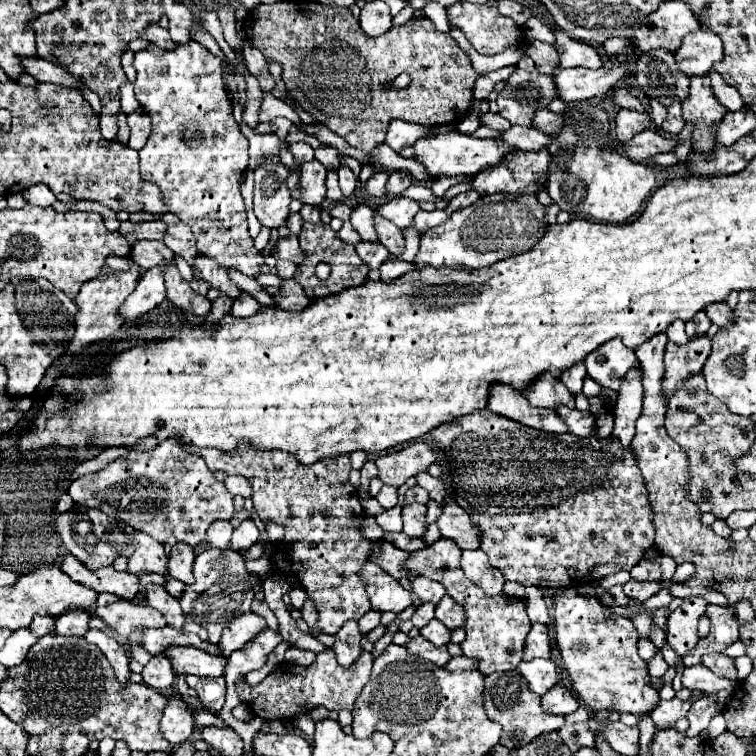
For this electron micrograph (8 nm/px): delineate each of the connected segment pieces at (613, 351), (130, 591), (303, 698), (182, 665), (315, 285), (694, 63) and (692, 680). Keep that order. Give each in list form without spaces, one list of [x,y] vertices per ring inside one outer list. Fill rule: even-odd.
[[[613,338],[603,346],[599,346],[599,350],[591,352],[585,358],[585,366],[587,366],[587,374],[599,386],[617,392],[621,378],[627,374],[627,370],[639,368],[639,360],[635,358],[635,352],[631,348],[623,346],[619,338]]]
[[[67,554],[61,570],[67,576],[71,576],[75,582],[95,590],[97,594],[99,592],[111,592],[111,594],[125,598],[125,600],[135,600],[137,596],[145,594],[139,586],[137,576],[133,576],[129,572],[117,572],[113,566],[105,566],[105,568],[99,568],[93,572],[89,568],[85,568],[75,556]]]
[[[327,648],[325,652],[319,652],[317,660],[307,668],[283,662],[257,686],[249,686],[249,684],[245,684],[243,678],[239,678],[237,694],[241,696],[241,700],[249,706],[249,710],[255,716],[259,716],[265,721],[289,721],[299,714],[311,712],[317,706],[325,706],[327,710],[335,710],[335,712],[353,710],[355,700],[359,698],[363,686],[369,680],[371,666],[373,666],[371,652],[363,652],[359,662],[355,662],[355,666],[345,670],[343,666],[339,666],[339,662],[335,662],[335,652],[331,648]]]
[[[167,646],[163,654],[171,660],[175,674],[195,674],[203,678],[221,676],[227,660],[223,656],[211,656],[205,650],[193,646]]]
[[[303,224],[303,230],[299,234],[299,244],[301,244],[301,250],[307,254],[305,262],[299,266],[297,274],[295,274],[295,280],[305,288],[305,292],[309,296],[329,296],[329,294],[335,294],[335,292],[341,292],[343,288],[351,288],[351,286],[359,286],[365,282],[367,278],[367,272],[369,268],[361,262],[361,258],[357,256],[355,252],[355,246],[353,244],[347,244],[339,238],[337,232],[333,232],[327,224]],[[319,262],[325,262],[331,266],[331,274],[327,280],[319,280],[315,276],[315,266]]]
[[[701,28],[687,34],[687,38],[683,38],[683,46],[679,46],[673,56],[679,70],[683,70],[683,74],[687,74],[689,78],[703,76],[713,64],[723,58],[723,44],[719,36],[711,34],[711,30]]]
[[[703,664],[685,668],[681,682],[683,682],[683,688],[687,688],[687,690],[701,690],[707,694],[717,694],[719,690],[733,692],[733,688],[735,688],[735,682],[731,682],[727,678],[719,678],[717,674],[707,670]]]

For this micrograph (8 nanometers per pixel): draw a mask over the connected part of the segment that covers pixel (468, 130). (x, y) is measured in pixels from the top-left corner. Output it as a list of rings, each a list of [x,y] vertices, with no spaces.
[[[469,114],[469,116],[467,116],[467,118],[463,118],[455,128],[457,128],[457,132],[461,132],[461,134],[473,134],[479,126],[481,126],[479,118],[477,118],[477,116],[473,116],[473,114]]]

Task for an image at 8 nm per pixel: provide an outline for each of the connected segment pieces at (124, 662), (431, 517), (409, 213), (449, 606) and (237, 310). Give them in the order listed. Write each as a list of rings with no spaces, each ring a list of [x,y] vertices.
[[[89,630],[85,634],[85,638],[89,642],[93,642],[105,656],[107,660],[111,662],[113,670],[115,670],[115,676],[119,680],[119,684],[129,684],[129,676],[131,676],[131,670],[129,670],[129,656],[127,656],[127,650],[123,644],[119,644],[115,638],[109,638],[105,632],[101,630]]]
[[[431,499],[427,503],[427,516],[426,516],[426,520],[427,520],[427,524],[428,525],[437,520],[437,518],[442,513],[442,509],[443,509],[444,505],[445,505],[444,503],[439,503],[437,501],[433,500],[433,499]]]
[[[393,198],[393,200],[385,202],[385,204],[381,204],[377,208],[377,212],[383,218],[391,220],[397,228],[407,228],[413,222],[415,214],[419,212],[419,204],[415,200],[411,200],[411,198]]]
[[[445,596],[445,598],[437,604],[435,618],[437,618],[437,620],[441,620],[449,630],[463,628],[463,622],[465,622],[463,608],[461,608],[461,606],[451,598],[451,596]]]
[[[241,294],[241,296],[235,300],[235,304],[233,304],[233,308],[231,308],[231,314],[233,314],[233,316],[239,316],[239,318],[247,318],[247,316],[257,314],[259,310],[261,310],[261,304],[257,302],[257,298],[253,298],[251,294]]]

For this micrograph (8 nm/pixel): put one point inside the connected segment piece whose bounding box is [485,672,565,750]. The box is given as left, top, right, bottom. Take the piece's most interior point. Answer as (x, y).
(508, 700)

